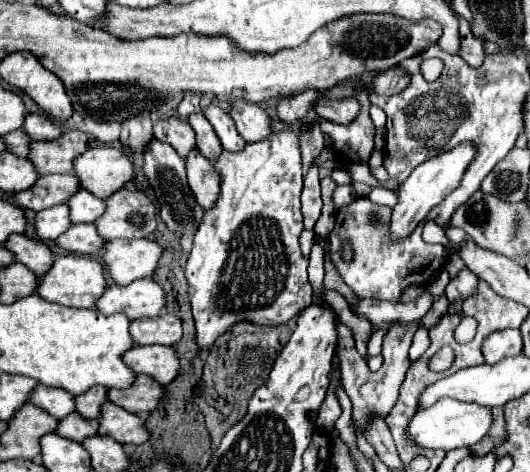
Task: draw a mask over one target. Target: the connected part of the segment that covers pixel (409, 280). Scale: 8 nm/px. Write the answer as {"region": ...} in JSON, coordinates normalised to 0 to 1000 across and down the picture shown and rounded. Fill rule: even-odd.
{"region":[[[674,417],[662,432],[649,436],[645,445],[634,449],[634,479],[619,496],[619,547],[634,564],[642,589],[668,614],[675,631],[713,631],[713,636],[751,636],[758,614],[774,602],[804,602],[811,589],[838,568],[838,555],[845,551],[845,525],[834,517],[804,517],[796,506],[796,479],[789,483],[762,508],[742,513],[734,492],[734,470],[740,441],[706,434],[692,417]],[[702,458],[711,458],[711,468],[702,468]],[[642,508],[660,508],[668,521],[668,551],[660,559],[645,555],[642,547]]]}

